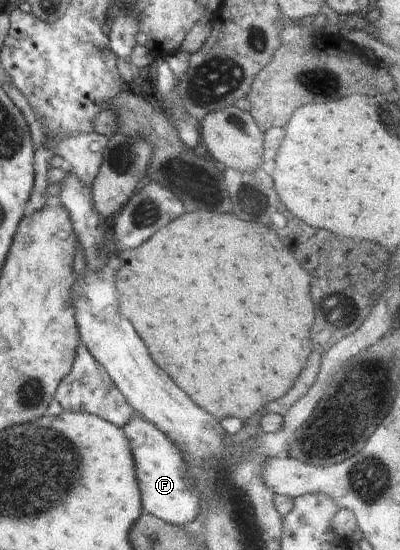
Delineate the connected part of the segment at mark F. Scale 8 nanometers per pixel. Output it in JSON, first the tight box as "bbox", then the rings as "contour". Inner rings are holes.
{"bbox":[122,414,200,527],"contour":[[[135,414],[122,429],[132,446],[136,477],[142,496],[142,507],[149,514],[180,527],[197,518],[200,505],[198,489],[192,486],[192,481],[186,474],[181,451],[160,430],[157,430],[152,422],[140,419]]]}

